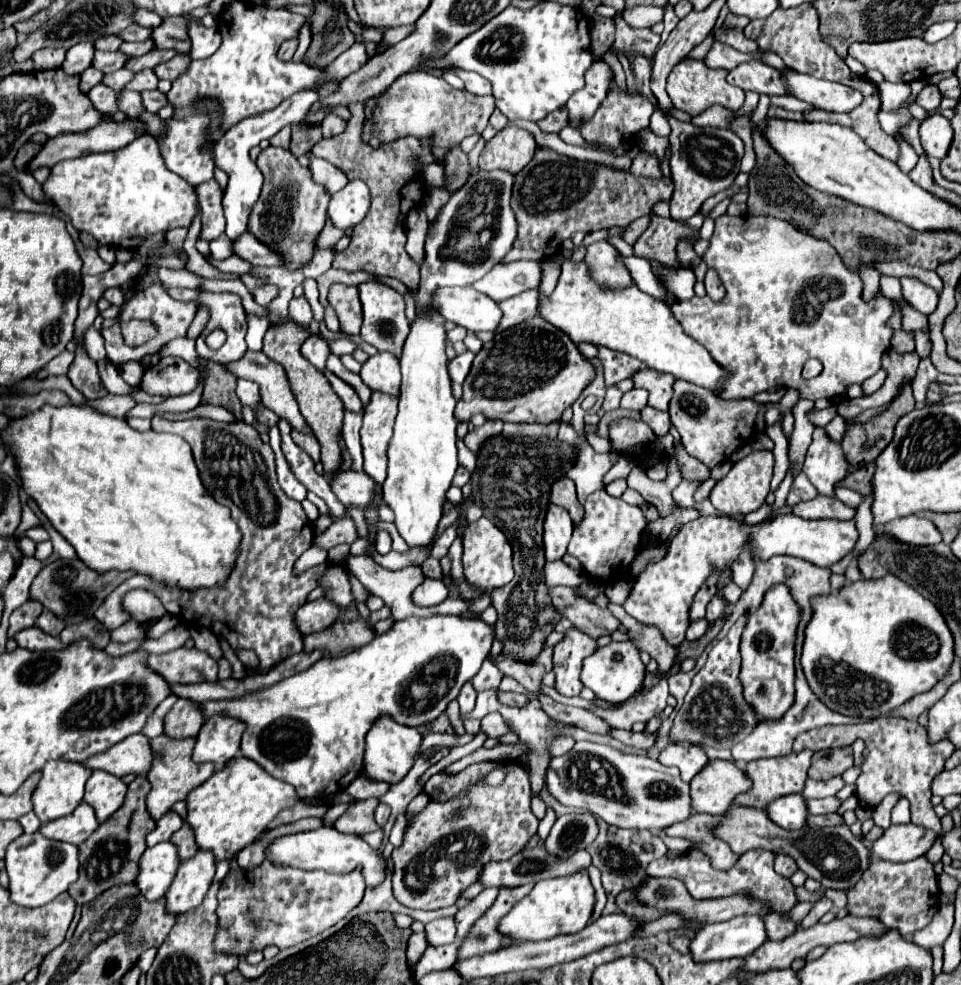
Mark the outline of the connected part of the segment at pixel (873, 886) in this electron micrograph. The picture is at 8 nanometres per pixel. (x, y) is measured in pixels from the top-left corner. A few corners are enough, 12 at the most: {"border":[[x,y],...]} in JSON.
{"border":[[872,860],[848,888],[850,916],[904,938],[940,906],[934,864]]}

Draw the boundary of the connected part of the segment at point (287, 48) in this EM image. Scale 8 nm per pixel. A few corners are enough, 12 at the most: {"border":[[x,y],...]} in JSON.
{"border":[[286,40],[278,50],[278,58],[292,60],[298,40]]}

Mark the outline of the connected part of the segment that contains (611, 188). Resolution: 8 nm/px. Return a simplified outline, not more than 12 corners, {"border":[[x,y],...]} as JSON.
{"border":[[540,148],[516,174],[502,262],[628,226],[674,182]]}

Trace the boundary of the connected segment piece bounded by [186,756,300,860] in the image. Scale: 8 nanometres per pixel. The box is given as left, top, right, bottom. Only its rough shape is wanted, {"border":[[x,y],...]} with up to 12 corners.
{"border":[[244,756],[186,800],[198,846],[216,860],[252,844],[300,802]]}

